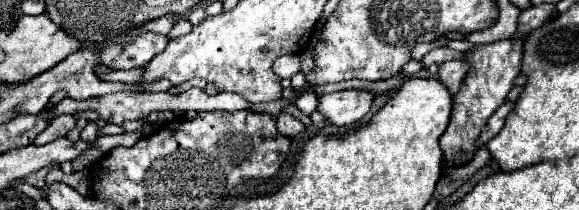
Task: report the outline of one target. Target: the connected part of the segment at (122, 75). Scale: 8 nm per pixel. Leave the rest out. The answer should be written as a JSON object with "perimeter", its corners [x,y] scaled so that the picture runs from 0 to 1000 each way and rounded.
{"perimeter":[[[171,314],[164,333],[168,362],[174,362],[185,390],[219,390],[219,400],[237,400],[247,390],[247,343],[250,324],[233,324],[233,333],[185,333],[181,314]]]}

